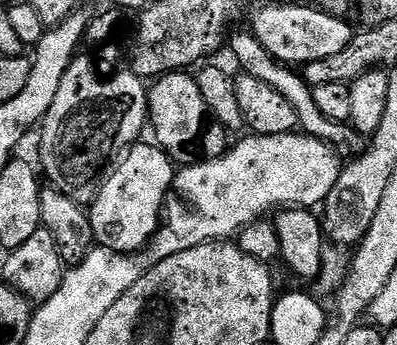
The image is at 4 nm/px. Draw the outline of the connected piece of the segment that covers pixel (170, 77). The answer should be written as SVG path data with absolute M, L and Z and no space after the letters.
M184 70L168 72L153 84L156 85L151 85L148 94L150 132L152 128L153 134L156 135L155 143L163 148L173 161L187 161L192 158L187 156L192 156L196 152L196 143L204 132L204 119L209 119L210 116L206 102L202 98L202 90L198 90L196 76Z

